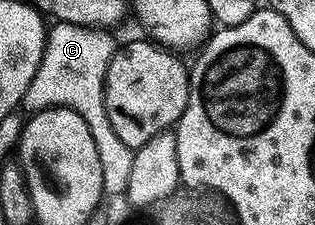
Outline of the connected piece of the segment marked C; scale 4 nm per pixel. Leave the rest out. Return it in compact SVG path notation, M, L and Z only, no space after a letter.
M64 21L55 22L47 30L45 53L42 55L36 76L28 85L20 104L25 114L45 111L52 107L66 107L84 118L88 133L96 145L100 156L100 177L102 189L107 196L125 196L128 189L128 176L132 173L132 157L135 148L120 141L112 121L108 121L107 107L103 101L103 85L106 83L107 67L116 50L113 35L105 28L78 26Z

